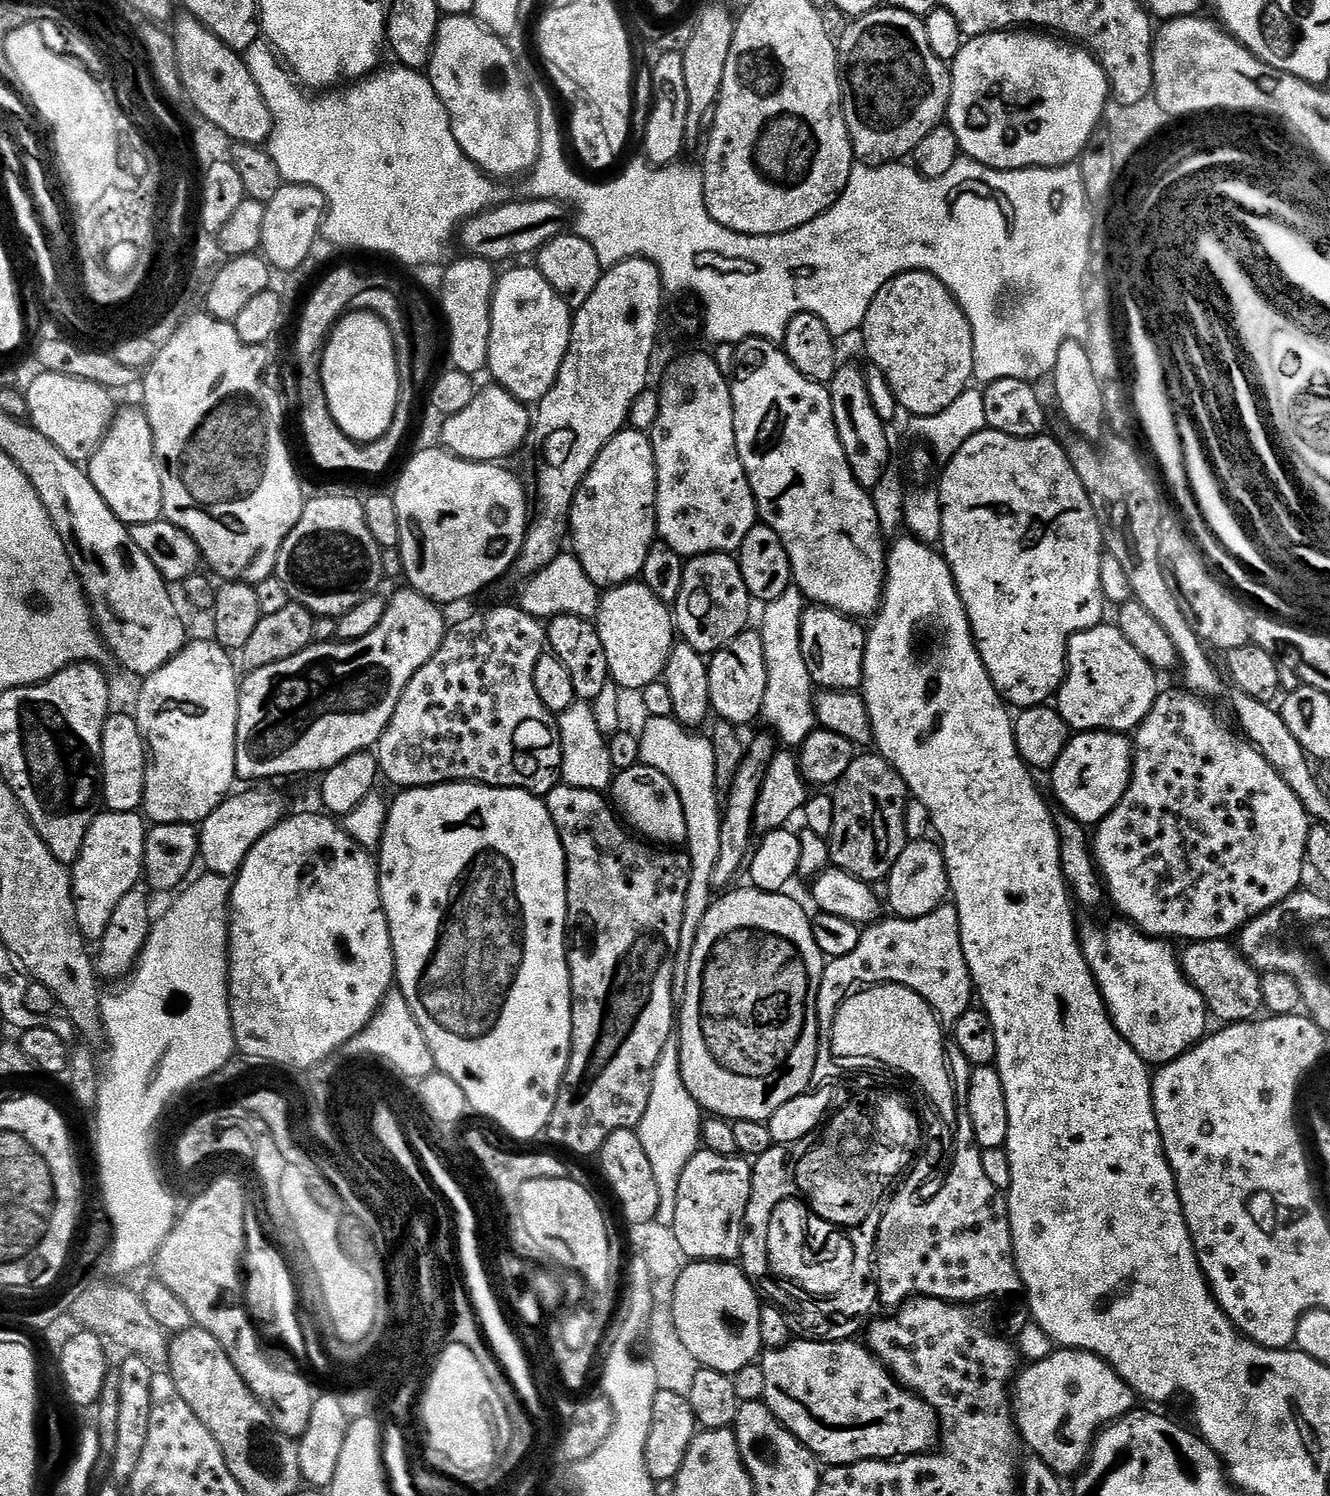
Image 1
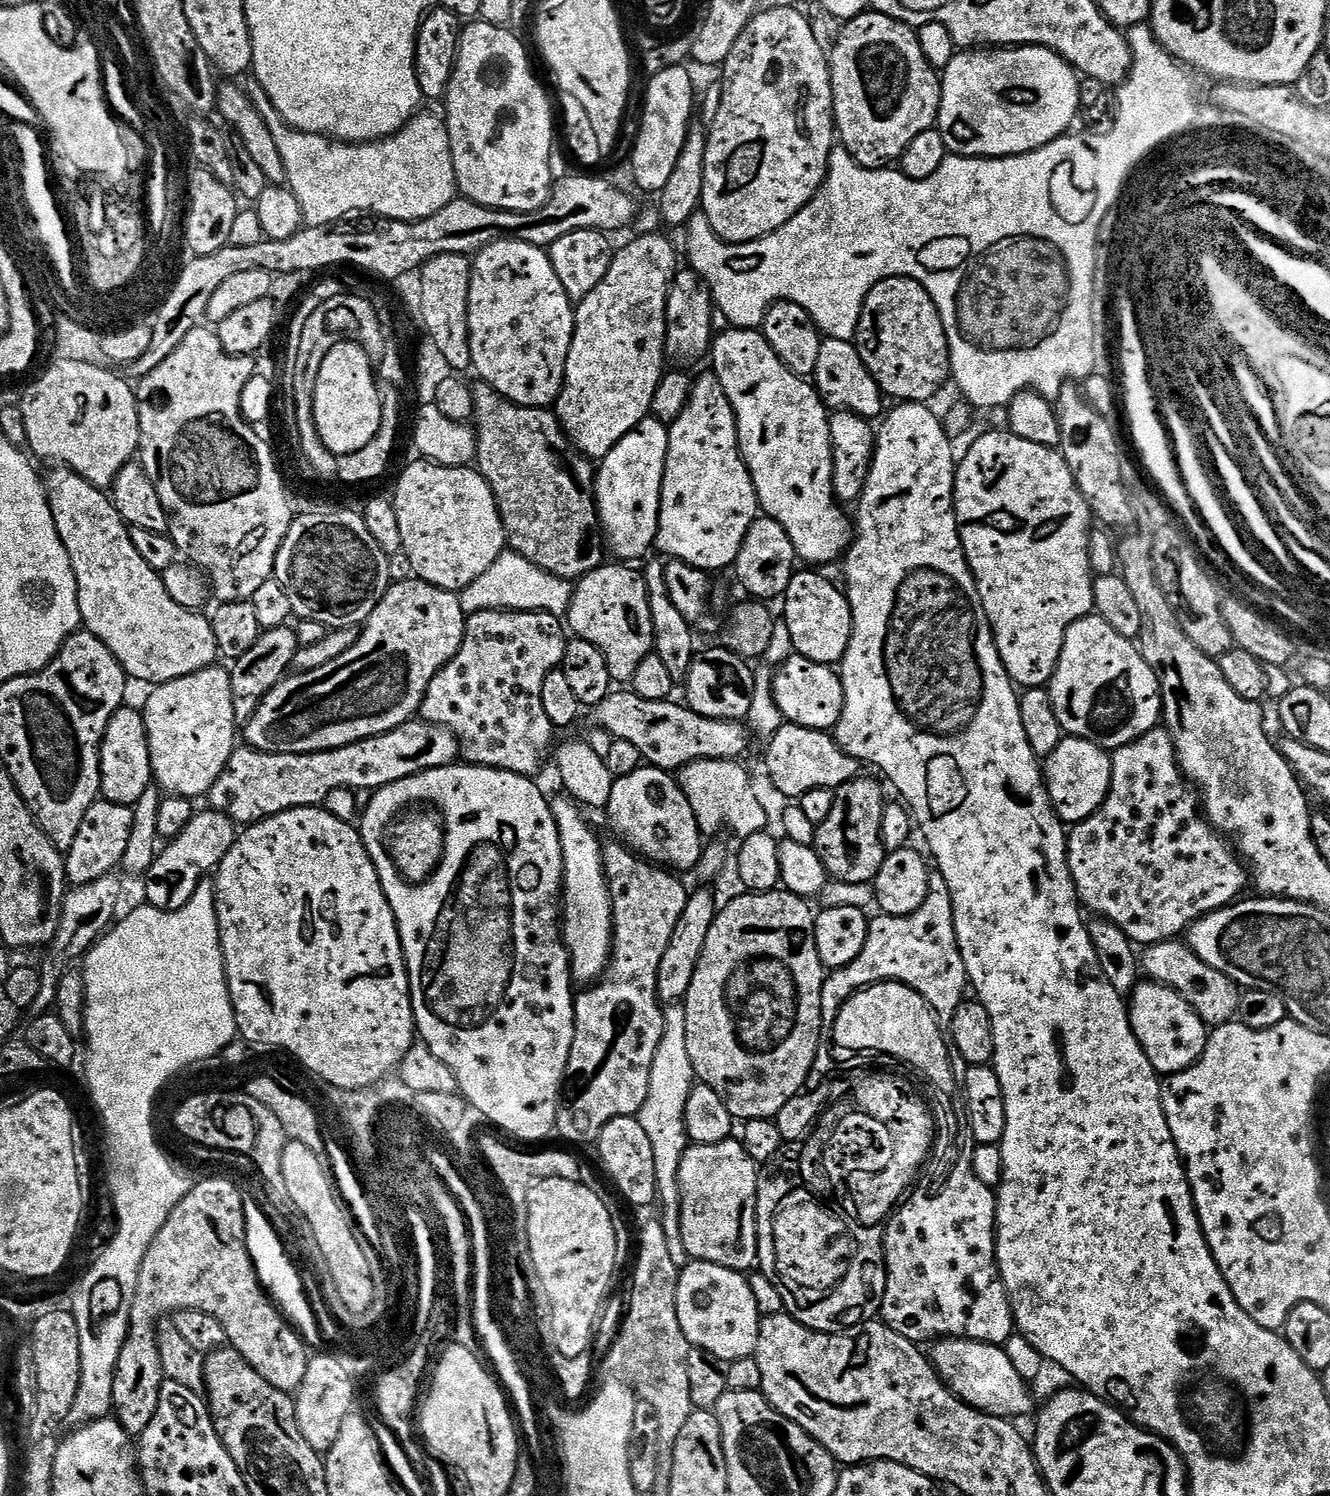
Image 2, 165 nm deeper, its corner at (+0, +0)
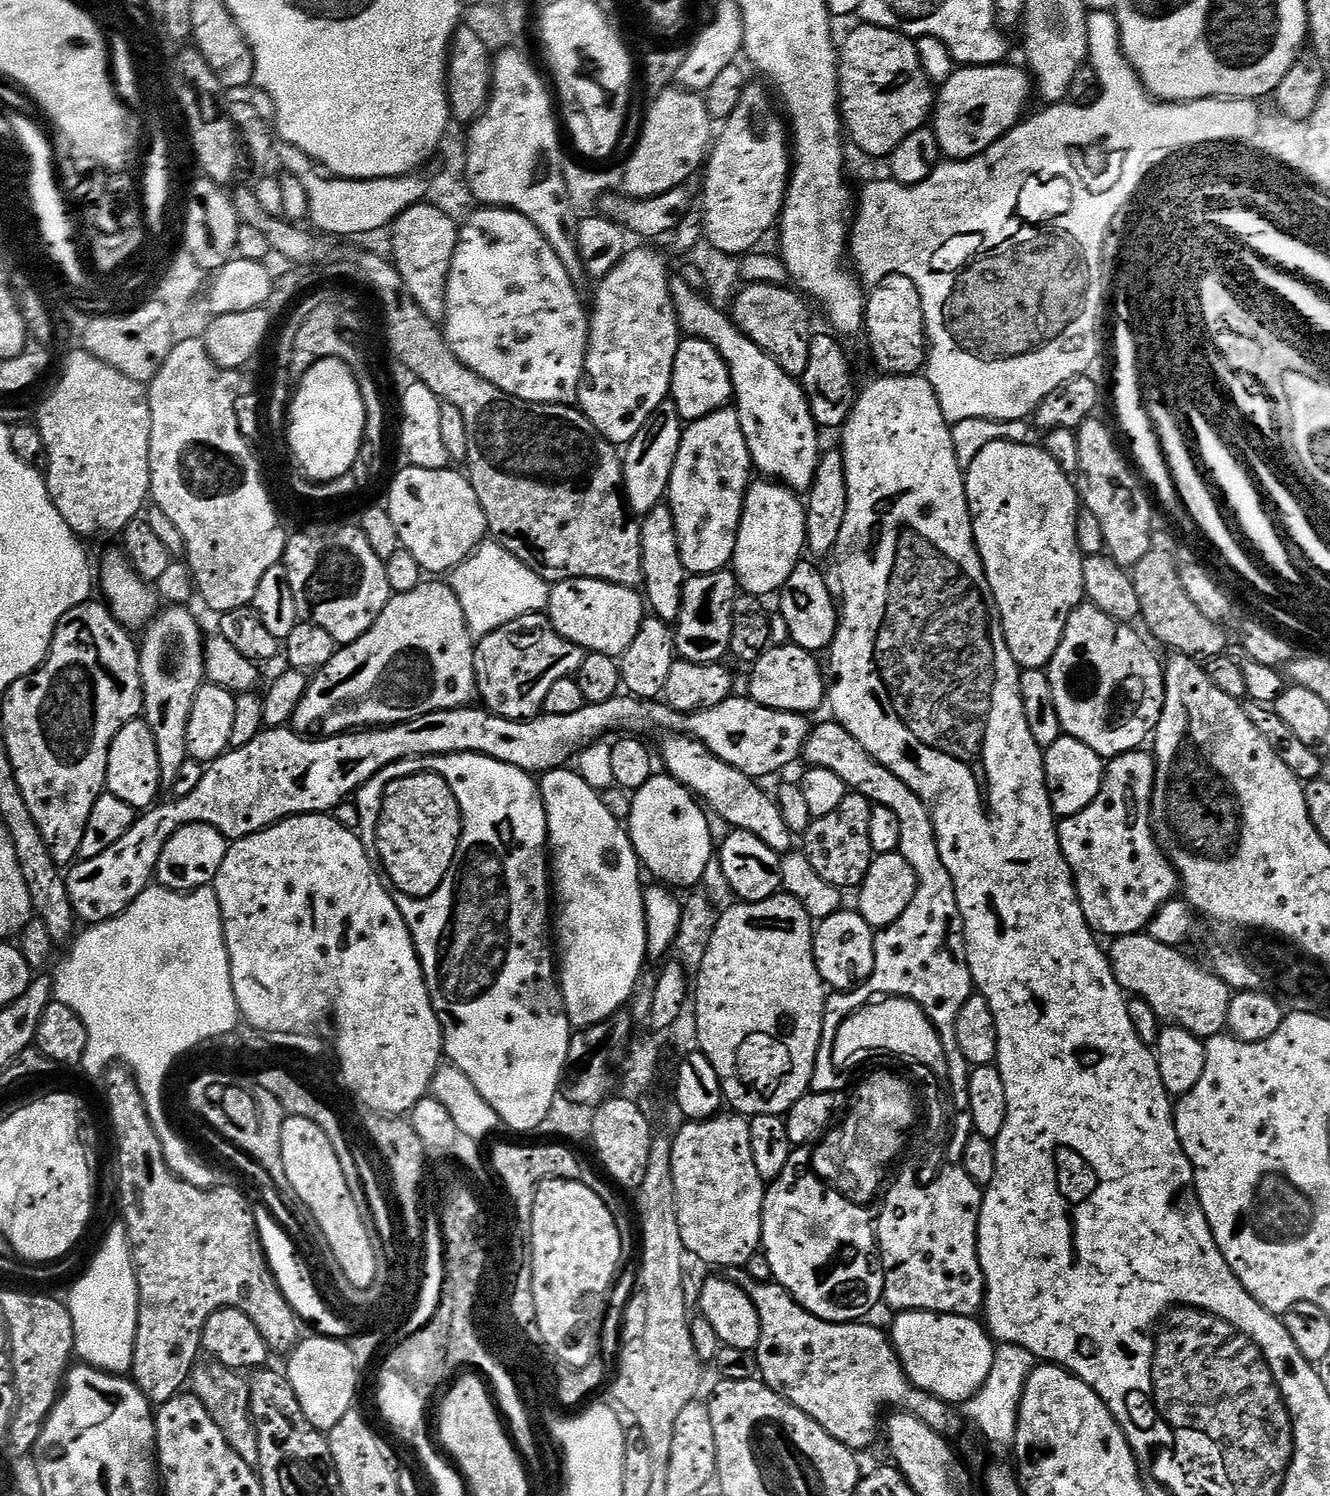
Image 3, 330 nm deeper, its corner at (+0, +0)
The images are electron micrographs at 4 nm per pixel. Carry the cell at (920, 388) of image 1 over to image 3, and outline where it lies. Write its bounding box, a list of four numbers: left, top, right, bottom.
[864,276,928,376]

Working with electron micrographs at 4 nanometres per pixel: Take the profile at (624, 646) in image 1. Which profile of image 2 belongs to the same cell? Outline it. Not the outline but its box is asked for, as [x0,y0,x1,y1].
[566,562,654,686]

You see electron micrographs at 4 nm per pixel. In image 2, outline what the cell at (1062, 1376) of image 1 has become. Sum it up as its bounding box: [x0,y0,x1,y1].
[930,1338,1032,1418]

